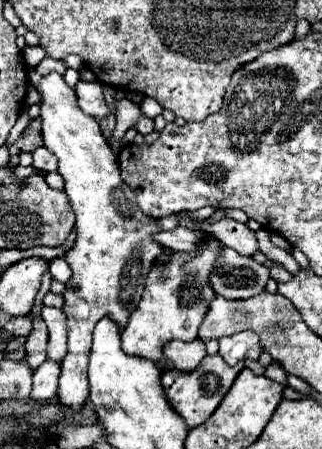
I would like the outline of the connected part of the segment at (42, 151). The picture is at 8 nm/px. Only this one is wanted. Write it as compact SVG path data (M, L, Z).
M39 147L37 151L33 151L33 159L35 159L33 161L33 167L41 169L45 173L57 169L57 157L49 149L45 149L45 147Z

